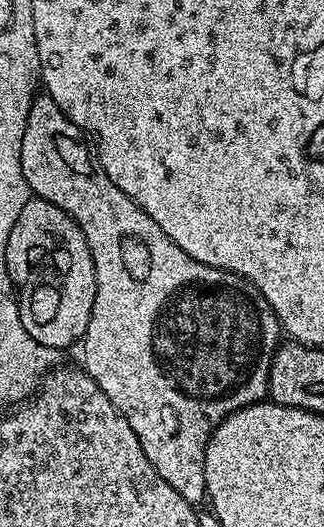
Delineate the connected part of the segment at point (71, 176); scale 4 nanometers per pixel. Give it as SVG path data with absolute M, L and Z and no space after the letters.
M47 96L34 97L33 106L29 109L29 115L27 116L27 128L23 132L23 144L21 145L21 167L23 168L23 176L27 180L30 191L36 197L47 200L51 204L58 206L63 212L67 212L77 222L77 226L83 232L83 236L87 240L87 248L91 252L93 257L93 263L95 264L95 280L97 281L97 291L95 292L95 304L91 308L91 320L87 324L85 329L85 336L83 339L83 347L85 346L85 363L83 363L83 369L86 374L90 374L99 384L99 388L103 388L103 392L107 392L107 400L111 400L111 404L115 404L115 408L123 415L127 420L127 424L131 424L131 432L135 432L135 436L139 436L139 444L143 448L143 452L147 456L147 460L151 460L151 468L155 468L155 472L159 472L159 476L163 476L163 480L167 480L167 484L171 484L171 488L175 488L175 492L179 492L179 496L188 498L190 500L197 500L197 497L202 497L203 494L203 452L207 448L211 436L215 432L217 426L227 416L231 416L235 411L243 409L244 406L251 406L254 402L262 401L268 395L269 392L269 369L271 368L271 360L275 356L277 347L283 338L283 331L281 329L281 321L275 316L275 312L267 304L267 300L262 294L258 294L252 286L246 284L238 275L231 274L227 270L221 270L218 266L208 266L203 264L199 260L195 260L191 256L187 256L187 252L183 252L183 248L179 248L179 244L175 244L171 240L171 236L167 236L167 232L163 232L163 228L159 228L159 224L155 224L155 220L151 220L151 216L147 216L147 212L143 212L138 208L130 198L122 192L121 187L116 186L113 181L109 179L105 173L99 173L98 167L95 165L95 158L92 153L89 154L85 150L80 150L81 142L80 138L83 137L83 131L80 126L66 118L64 112L60 110Z

